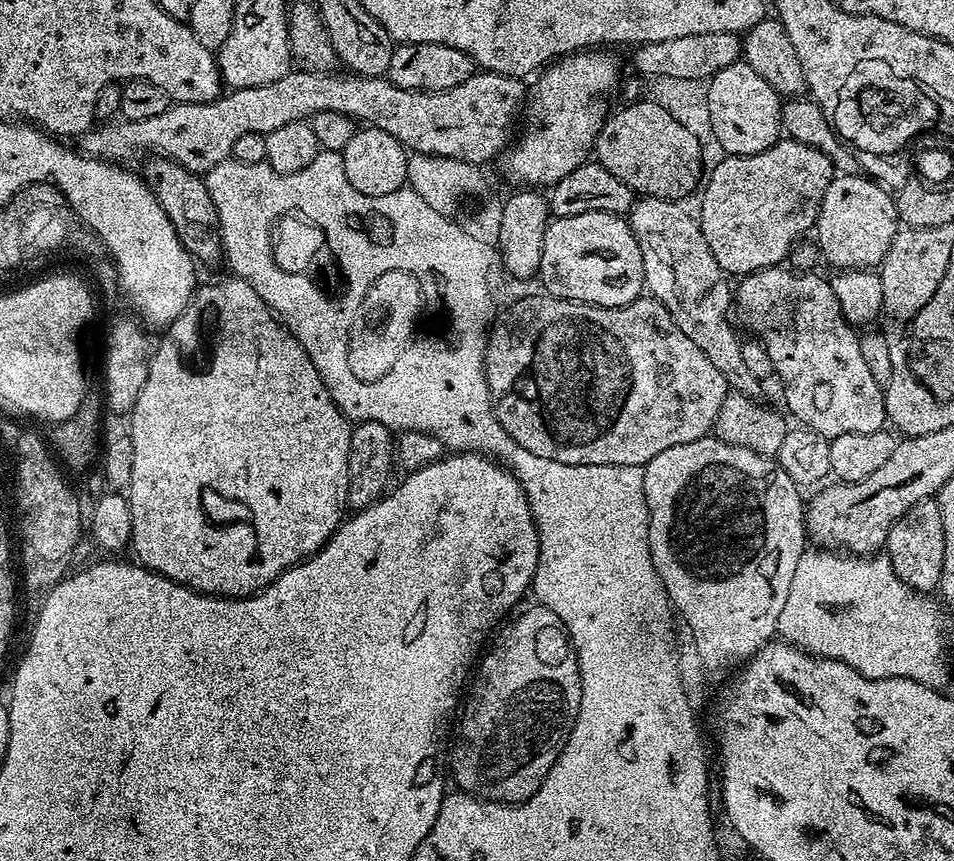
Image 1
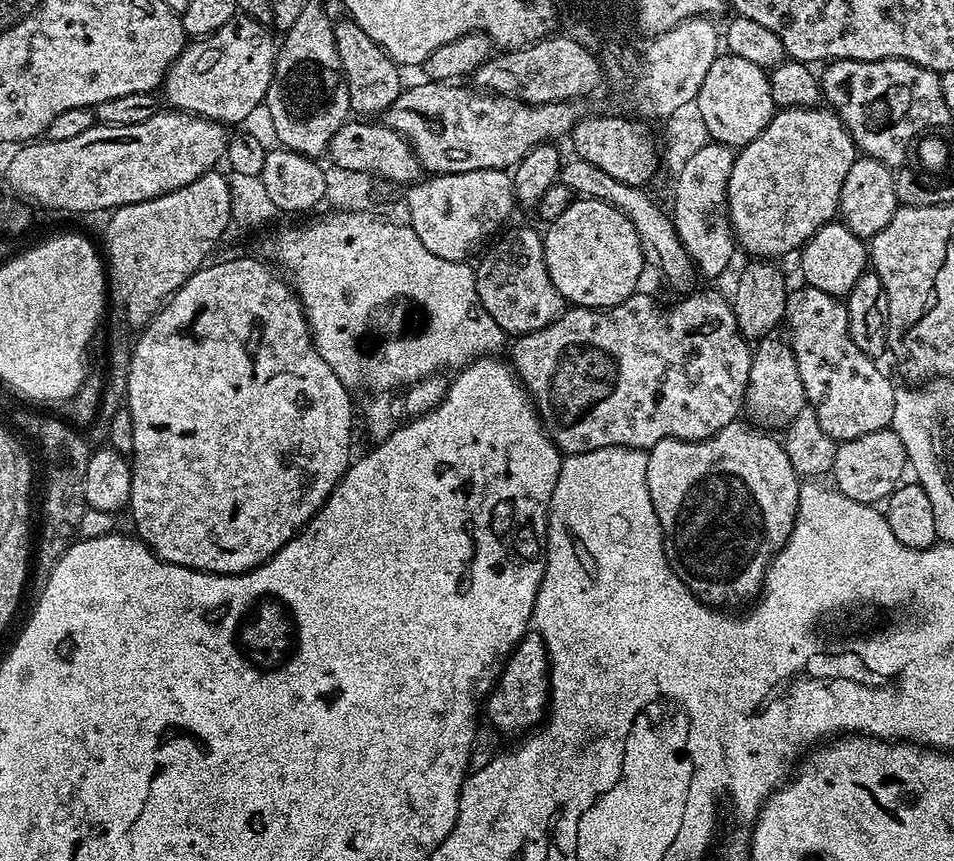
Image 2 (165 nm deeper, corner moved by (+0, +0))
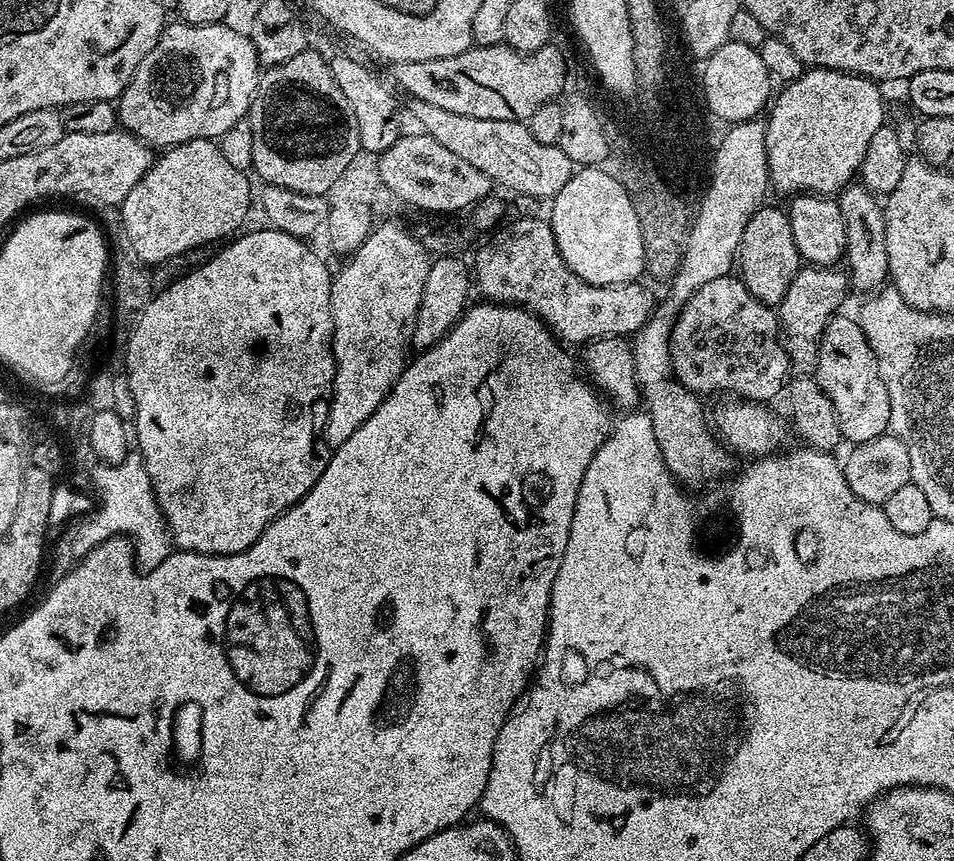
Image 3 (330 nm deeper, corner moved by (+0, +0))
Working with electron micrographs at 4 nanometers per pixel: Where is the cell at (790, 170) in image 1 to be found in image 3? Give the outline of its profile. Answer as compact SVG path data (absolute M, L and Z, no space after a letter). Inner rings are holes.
M809 67L796 80L787 81L784 88L775 93L770 104L770 111L766 116L764 133L766 134L766 150L768 151L768 178L773 189L787 194L836 194L840 189L853 183L854 177L859 173L860 163L866 154L866 146L870 146L870 138L879 128L885 127L884 96L880 93L881 85L877 81L869 80L867 76L855 76L853 72L839 72L829 68Z

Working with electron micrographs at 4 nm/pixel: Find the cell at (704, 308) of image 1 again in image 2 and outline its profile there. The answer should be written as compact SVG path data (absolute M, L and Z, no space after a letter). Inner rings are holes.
M572 158L572 161L565 163L560 170L559 183L565 184L568 191L580 198L591 198L593 200L604 200L610 206L614 206L622 214L630 218L634 230L640 239L640 245L644 251L644 259L649 265L652 264L668 279L672 288L693 287L692 279L697 279L698 273L692 260L688 257L688 251L682 246L682 242L676 233L676 227L671 215L664 212L644 193L643 187L635 188L629 184L618 182L618 178L610 178L610 174L598 170L598 166L579 158Z

